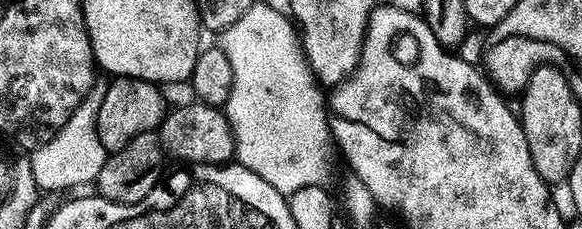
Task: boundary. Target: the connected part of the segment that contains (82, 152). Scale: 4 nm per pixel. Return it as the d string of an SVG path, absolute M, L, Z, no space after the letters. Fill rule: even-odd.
M97 77L92 88L88 91L83 102L68 116L67 122L57 129L48 139L45 139L35 151L32 150L31 174L35 184L44 192L63 192L68 188L91 185L95 183L102 166L108 157L105 147L97 134L97 112L106 96L109 81L105 77ZM104 78L104 79L102 79Z

